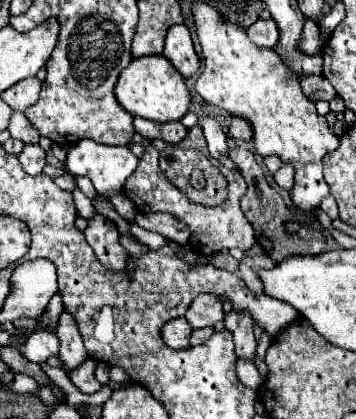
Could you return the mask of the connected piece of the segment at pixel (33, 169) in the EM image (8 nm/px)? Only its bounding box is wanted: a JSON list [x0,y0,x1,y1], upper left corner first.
[19,145,45,175]

